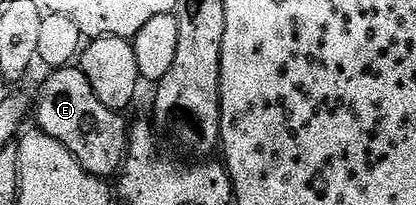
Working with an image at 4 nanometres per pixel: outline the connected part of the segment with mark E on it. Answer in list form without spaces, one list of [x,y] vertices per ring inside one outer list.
[[[66,67],[48,74],[41,89],[41,102],[36,102],[35,117],[40,132],[51,135],[75,155],[75,159],[91,175],[113,179],[120,174],[125,157],[129,154],[130,126],[120,112],[109,109],[91,91],[87,75],[79,67]]]

